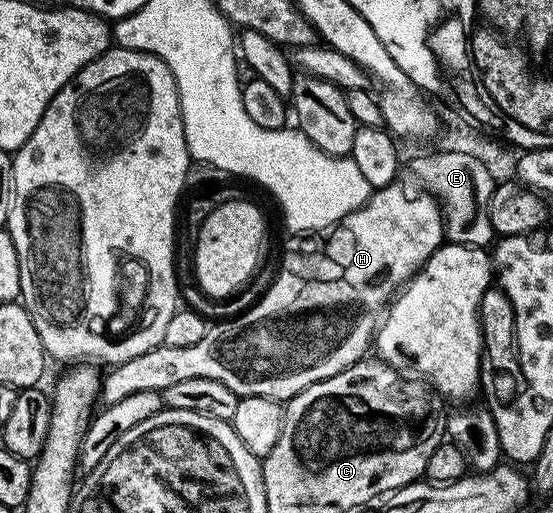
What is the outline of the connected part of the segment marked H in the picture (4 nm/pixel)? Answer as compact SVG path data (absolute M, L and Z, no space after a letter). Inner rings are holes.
M394 182L370 191L369 201L362 208L347 214L324 234L294 239L297 241L286 250L281 269L265 297L242 316L222 324L214 323L195 346L162 344L147 354L139 354L139 358L110 367L109 374L103 378L104 403L114 404L143 390L164 393L165 389L175 386L175 382L187 382L187 378L211 378L223 382L223 386L238 398L258 396L287 402L307 386L331 378L347 370L347 366L366 359L368 352L365 351L368 348L370 351L374 343L379 317L398 289L429 261L431 254L435 254L445 240L445 221L441 218L437 200L416 183L401 183Z

